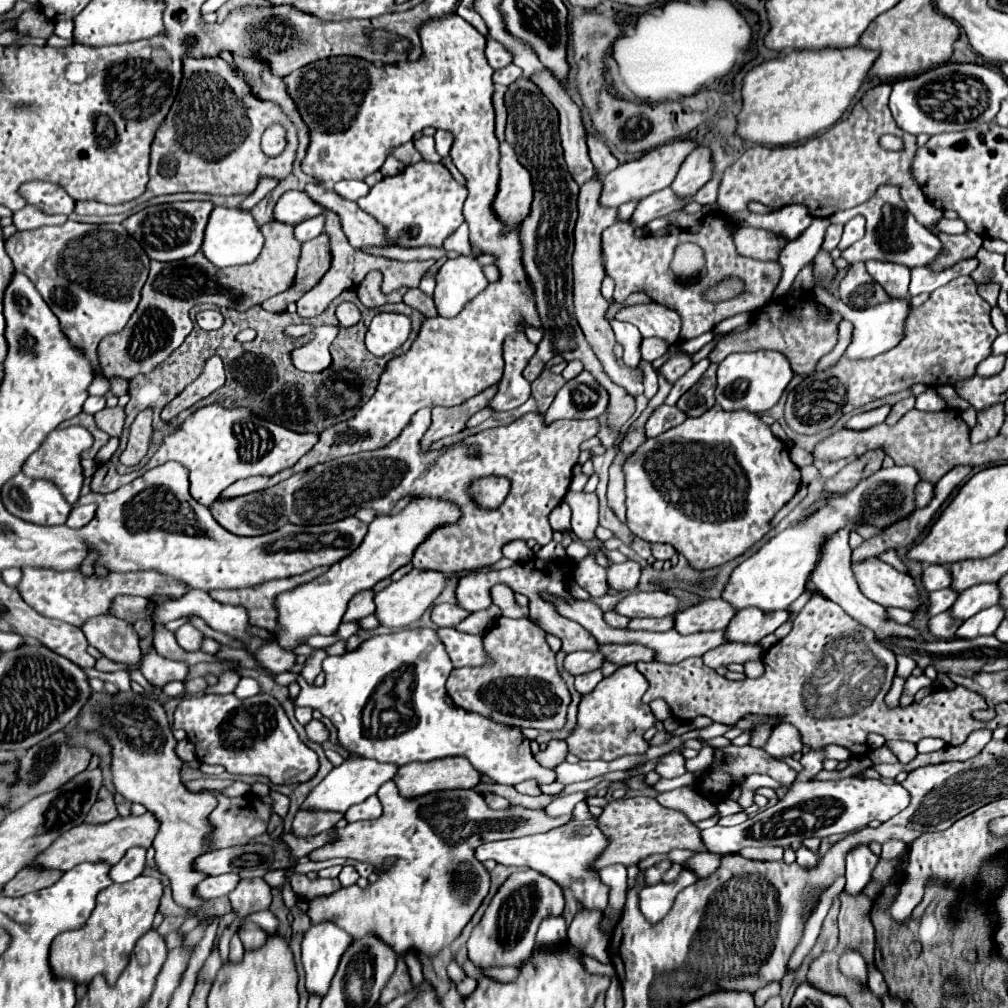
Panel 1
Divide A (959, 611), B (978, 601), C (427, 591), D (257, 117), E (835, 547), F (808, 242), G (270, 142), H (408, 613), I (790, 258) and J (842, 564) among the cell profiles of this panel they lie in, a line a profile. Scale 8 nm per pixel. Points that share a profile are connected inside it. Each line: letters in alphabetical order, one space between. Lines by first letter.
A B
C H
D
E J
F I
G

